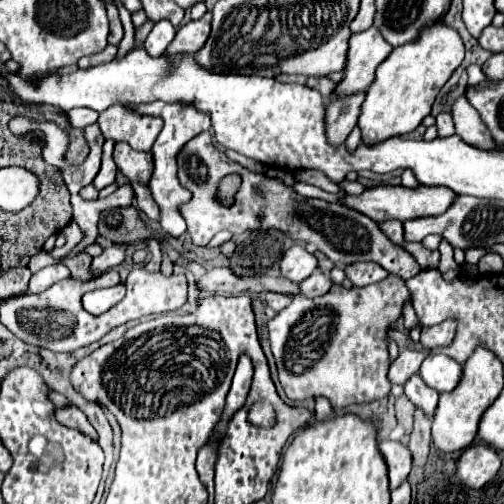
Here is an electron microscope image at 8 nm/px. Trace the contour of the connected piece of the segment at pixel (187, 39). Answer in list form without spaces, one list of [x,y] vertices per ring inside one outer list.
[[[208,11],[202,19],[198,21],[190,21],[186,25],[182,25],[176,31],[174,41],[168,45],[168,53],[196,53],[208,39],[210,33],[210,21],[212,21],[212,13]]]

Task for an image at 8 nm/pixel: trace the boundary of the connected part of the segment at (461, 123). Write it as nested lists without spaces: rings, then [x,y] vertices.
[[[460,95],[452,103],[452,119],[456,125],[456,135],[460,135],[466,143],[478,145],[480,149],[496,149],[492,135],[486,125],[482,125],[476,109],[466,101],[466,95]]]

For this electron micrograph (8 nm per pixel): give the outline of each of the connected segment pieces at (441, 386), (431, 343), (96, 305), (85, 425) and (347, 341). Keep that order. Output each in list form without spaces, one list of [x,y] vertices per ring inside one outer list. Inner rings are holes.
[[[444,353],[428,355],[420,367],[420,377],[438,393],[452,391],[462,379],[462,365]]]
[[[444,321],[444,323],[438,323],[434,327],[424,327],[420,343],[430,351],[434,351],[438,347],[448,347],[454,341],[454,333],[456,333],[456,323]]]
[[[118,283],[114,287],[108,289],[98,289],[98,291],[90,291],[82,297],[84,309],[92,315],[100,315],[104,311],[108,311],[112,305],[116,305],[118,301],[122,301],[122,297],[126,295],[126,285]]]
[[[70,403],[70,405],[64,405],[64,407],[56,407],[56,409],[54,409],[54,417],[56,417],[56,421],[60,421],[60,423],[64,423],[64,425],[68,425],[68,427],[78,427],[78,429],[82,429],[86,435],[98,439],[98,435],[96,435],[96,431],[94,431],[94,427],[90,425],[88,417],[86,417],[76,405]]]
[[[394,275],[366,287],[344,289],[342,285],[332,285],[326,295],[314,299],[294,295],[292,303],[268,321],[270,347],[286,395],[298,401],[322,395],[338,409],[350,403],[368,403],[388,397],[392,383],[388,381],[390,357],[386,329],[400,317],[406,299],[410,299],[408,287]],[[308,311],[310,325],[304,327],[302,341],[296,339],[298,335],[294,333],[294,327],[308,315]]]

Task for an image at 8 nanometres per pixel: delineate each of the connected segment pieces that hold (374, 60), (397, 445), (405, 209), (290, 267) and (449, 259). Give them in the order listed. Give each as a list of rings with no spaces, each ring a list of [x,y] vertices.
[[[374,27],[352,35],[344,67],[344,79],[336,85],[330,99],[366,91],[374,81],[376,67],[390,55],[390,51],[392,47]]]
[[[390,439],[380,441],[380,451],[388,465],[390,489],[396,489],[398,485],[402,485],[406,481],[406,477],[412,469],[412,453],[404,443],[390,441]]]
[[[380,185],[380,187],[374,187],[374,189],[366,189],[358,197],[348,195],[344,199],[344,205],[372,217],[378,223],[390,221],[390,219],[398,219],[398,221],[404,223],[406,219],[418,219],[418,217],[426,217],[426,215],[446,213],[446,209],[450,207],[450,201],[454,201],[454,197],[458,197],[458,195],[452,189],[446,189],[446,187],[420,185],[420,187],[408,189],[408,187],[402,187],[402,185]]]
[[[292,245],[282,257],[280,271],[286,279],[290,279],[294,283],[300,283],[314,273],[316,265],[318,265],[316,255],[308,253],[304,245]]]
[[[442,239],[442,241],[440,241],[438,251],[440,251],[440,265],[438,265],[438,269],[442,271],[442,275],[444,275],[444,277],[454,279],[454,277],[458,275],[460,267],[458,267],[458,263],[454,261],[454,255],[452,255],[452,245],[450,245],[446,239]]]

